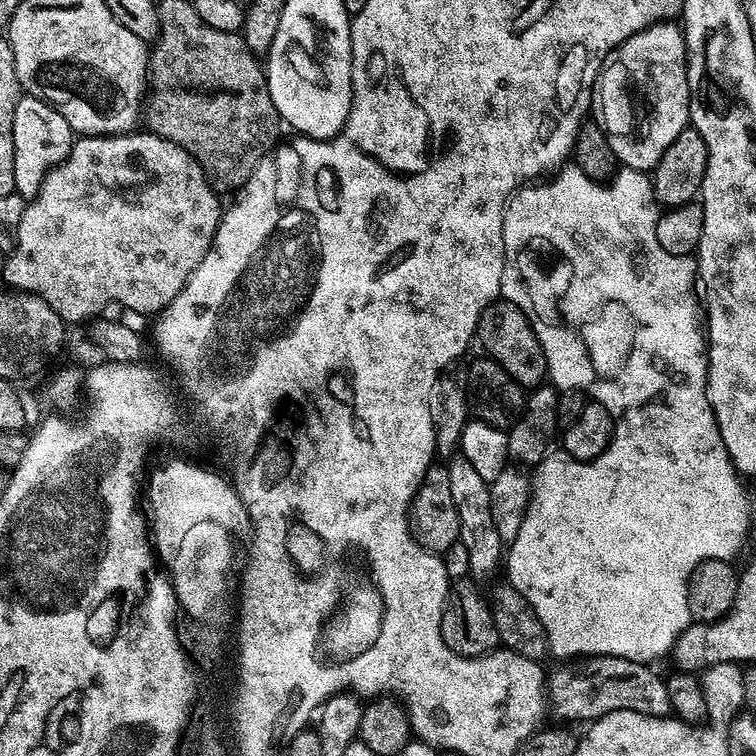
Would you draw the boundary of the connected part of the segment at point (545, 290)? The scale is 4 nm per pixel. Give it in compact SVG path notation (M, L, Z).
M575 166L561 167L547 182L516 189L504 210L504 269L500 296L528 316L546 354L547 379L596 380L592 384L591 399L603 404L614 417L612 440L597 460L574 460L567 454L549 454L541 464L535 465L536 477L533 475L530 480L528 509L522 518L518 538L511 540L506 548L507 583L525 596L526 602L541 620L547 636L547 651L551 655L567 658L617 656L647 665L656 662L652 660L659 656L667 657L680 633L693 623L688 605L688 580L692 571L705 558L732 558L732 555L738 555L739 548L748 536L745 481L732 463L708 401L706 324L702 319L702 304L694 287L698 280L697 264L692 256L675 256L662 250L656 233L660 214L649 173L626 167L621 167L610 182L592 180Z

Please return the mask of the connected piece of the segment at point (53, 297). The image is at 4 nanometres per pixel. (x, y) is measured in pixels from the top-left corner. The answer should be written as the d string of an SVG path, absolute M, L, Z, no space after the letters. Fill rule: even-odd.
M133 130L118 136L80 136L73 143L68 157L48 171L38 194L25 207L22 222L18 224L16 246L7 257L9 260L4 268L4 276L13 284L11 286L13 289L30 292L43 298L69 325L76 324L79 320L88 322L99 317L103 313L100 311L107 304L121 304L132 312L159 314L184 289L216 236L216 228L220 225L222 215L222 203L220 204L215 191L217 192L217 189L210 183L208 173L191 153L182 146L157 136L154 132Z

